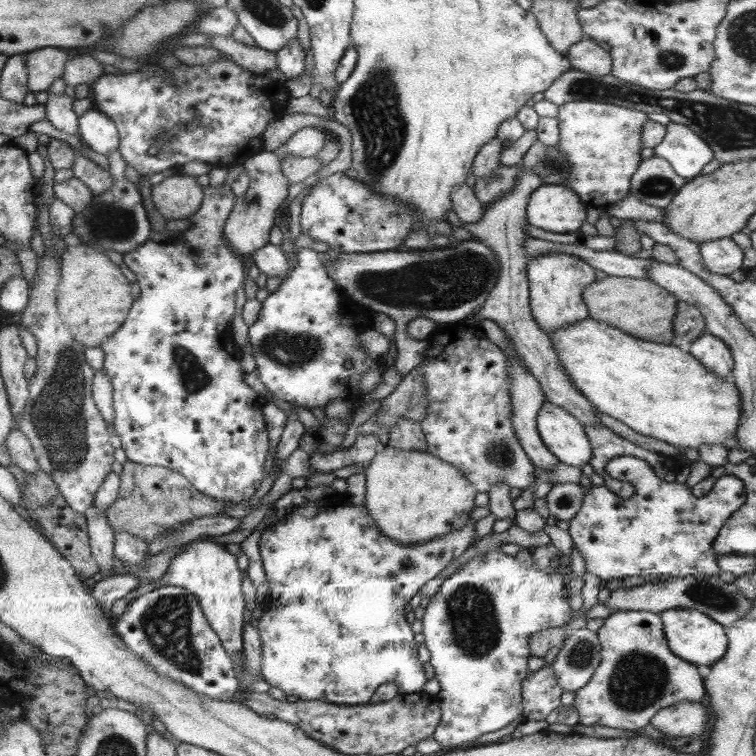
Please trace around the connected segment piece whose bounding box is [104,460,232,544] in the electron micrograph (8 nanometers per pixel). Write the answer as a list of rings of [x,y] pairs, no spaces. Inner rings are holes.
[[[125,461],[119,474],[118,497],[104,512],[107,524],[113,532],[126,532],[143,542],[174,531],[179,523],[199,517],[221,513],[231,502],[222,502],[199,492],[178,472],[163,467],[152,467]]]

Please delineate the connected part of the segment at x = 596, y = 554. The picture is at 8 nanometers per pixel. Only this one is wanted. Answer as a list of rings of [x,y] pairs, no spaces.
[[[635,457],[610,458],[604,471],[613,480],[628,482],[633,492],[629,498],[621,498],[601,483],[593,483],[589,490],[583,488],[582,505],[569,520],[567,532],[584,560],[585,571],[595,574],[602,584],[611,578],[647,578],[651,574],[662,579],[717,575],[717,554],[710,544],[722,524],[746,501],[741,480],[720,476],[708,493],[695,497],[681,478],[665,482],[644,460]]]

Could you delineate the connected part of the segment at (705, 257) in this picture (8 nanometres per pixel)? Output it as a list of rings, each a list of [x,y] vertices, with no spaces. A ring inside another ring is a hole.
[[[729,237],[699,245],[704,267],[714,275],[728,276],[741,268],[744,252]]]

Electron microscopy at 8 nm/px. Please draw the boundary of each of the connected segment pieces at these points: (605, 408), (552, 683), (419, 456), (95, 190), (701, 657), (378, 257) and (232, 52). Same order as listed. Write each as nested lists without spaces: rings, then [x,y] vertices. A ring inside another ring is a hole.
[[[588,316],[583,320],[578,320],[576,323],[565,325],[560,329],[555,329],[552,333],[547,335],[551,346],[553,347],[555,356],[560,362],[560,366],[562,366],[564,372],[566,372],[571,384],[577,389],[577,392],[581,393],[581,396],[585,397],[587,402],[591,403],[594,410],[603,412],[603,414],[607,414],[607,416],[619,420],[619,422],[622,422],[625,426],[629,426],[629,428],[631,428],[633,432],[637,432],[637,434],[649,436],[649,438],[655,438],[657,440],[663,440],[663,442],[672,445],[677,449],[677,454],[674,458],[677,458],[684,468],[686,468],[686,466],[682,457],[696,461],[699,457],[697,454],[697,448],[699,448],[699,446],[703,446],[703,444],[723,445],[725,440],[734,436],[740,415],[740,398],[733,380],[721,380],[720,378],[717,378],[712,372],[709,372],[707,368],[703,368],[701,363],[696,358],[693,358],[687,351],[683,352],[679,347],[676,347],[673,344],[657,344],[653,341],[646,341],[635,338],[634,336],[626,335],[625,332],[620,331],[618,328],[593,318],[590,319]]]
[[[545,664],[539,670],[531,672],[521,684],[521,712],[524,720],[541,721],[555,708],[560,706],[561,688],[551,672],[551,666]]]
[[[385,445],[380,447],[379,450],[375,453],[373,459],[365,466],[364,469],[364,479],[365,479],[365,493],[363,506],[368,510],[368,513],[373,518],[378,531],[385,535],[387,538],[393,539],[402,545],[417,544],[425,542],[426,540],[440,537],[460,526],[463,526],[468,522],[469,515],[468,513],[474,507],[473,497],[475,496],[476,490],[472,484],[467,482],[467,479],[461,474],[461,471],[458,471],[452,464],[443,462],[439,460],[436,456],[433,456],[429,451],[406,451],[397,448],[391,448],[391,446]]]
[[[75,156],[70,171],[75,179],[89,188],[94,199],[97,199],[101,193],[109,191],[109,188],[113,186],[108,172],[94,164],[86,156]]]
[[[683,607],[663,610],[658,615],[662,622],[662,634],[667,642],[667,647],[680,660],[693,666],[705,665],[709,667],[713,662],[721,660],[721,656],[725,654],[727,637],[724,633],[724,627],[702,612]]]
[[[470,239],[467,241],[461,242],[454,242],[451,245],[447,246],[447,248],[441,248],[438,250],[437,248],[431,248],[428,251],[419,251],[417,252],[409,252],[409,251],[401,251],[397,252],[363,252],[361,254],[329,254],[329,257],[333,260],[333,266],[328,268],[323,263],[326,270],[327,276],[346,294],[351,300],[354,302],[359,308],[365,309],[372,313],[383,313],[386,314],[389,318],[394,320],[395,324],[395,332],[394,332],[394,344],[396,346],[396,359],[394,360],[395,370],[401,374],[401,379],[405,376],[411,369],[415,369],[416,366],[421,362],[424,350],[426,349],[426,342],[425,341],[415,341],[412,340],[407,336],[405,332],[405,325],[410,320],[414,318],[428,318],[432,320],[435,324],[447,324],[447,323],[455,323],[460,322],[468,317],[470,317],[472,311],[475,311],[478,307],[480,308],[483,303],[485,303],[485,298],[488,296],[491,289],[494,287],[494,284],[497,282],[498,279],[498,260],[494,255],[494,252],[489,248],[486,247],[485,244],[481,244],[477,239]]]
[[[209,35],[209,47],[229,55],[241,68],[253,73],[264,73],[277,68],[275,52],[261,50],[255,46],[245,46],[235,42],[231,36]]]

